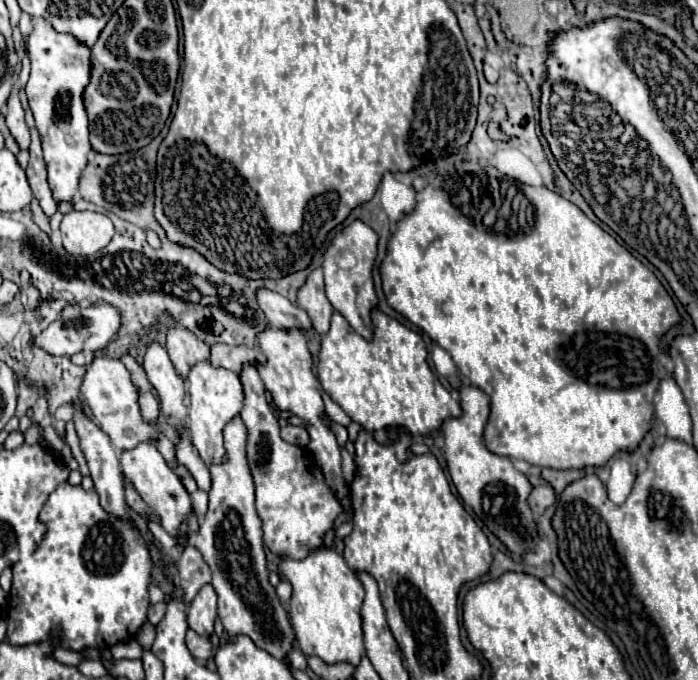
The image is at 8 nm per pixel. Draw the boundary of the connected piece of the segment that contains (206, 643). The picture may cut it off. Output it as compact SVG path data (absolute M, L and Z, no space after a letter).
M188 630L188 632L186 632L186 646L188 646L190 654L192 654L196 660L200 660L200 662L206 662L208 658L212 658L212 656L214 656L210 640L208 640L208 638L198 636L198 634L196 634L196 632L192 632L192 630Z

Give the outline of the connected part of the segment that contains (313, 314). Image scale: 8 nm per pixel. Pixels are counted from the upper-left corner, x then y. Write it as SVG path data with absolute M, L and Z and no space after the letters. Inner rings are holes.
M316 268L306 284L300 288L298 292L298 306L302 306L302 310L308 312L308 316L312 318L314 330L318 330L318 334L328 334L330 330L330 318L334 314L332 304L326 298L324 292L324 274L322 268Z

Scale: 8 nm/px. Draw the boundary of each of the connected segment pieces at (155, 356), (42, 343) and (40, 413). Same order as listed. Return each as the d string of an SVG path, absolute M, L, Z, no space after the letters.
M150 342L144 358L144 370L150 380L150 384L158 390L162 412L166 414L168 422L174 428L186 426L186 408L182 404L184 398L184 380L176 374L168 352L158 344Z
M70 304L64 308L62 312L62 320L52 322L42 334L38 334L34 338L34 344L38 348L42 348L48 354L54 356L72 356L76 352L82 350L102 350L108 346L110 340L114 340L118 336L120 330L120 314L114 306L108 304L100 304L100 306L92 306L92 304Z
M38 398L36 404L32 406L32 412L34 412L34 420L42 422L48 416L48 400L46 398Z

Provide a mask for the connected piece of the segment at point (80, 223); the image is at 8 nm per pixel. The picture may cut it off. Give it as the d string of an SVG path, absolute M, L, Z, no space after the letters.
M68 212L60 224L62 244L72 256L90 256L108 246L114 236L114 224L98 212Z

